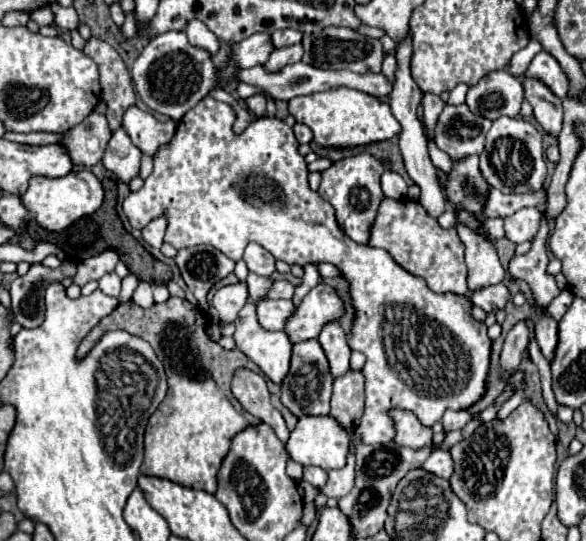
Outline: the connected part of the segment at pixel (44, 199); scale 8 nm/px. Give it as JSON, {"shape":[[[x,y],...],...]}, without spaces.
{"shape":[[[72,171],[64,177],[50,179],[50,177],[32,177],[28,191],[22,195],[24,207],[30,211],[30,215],[48,231],[62,231],[70,227],[74,221],[78,221],[84,215],[94,213],[104,199],[104,189],[100,179],[92,171]]]}

